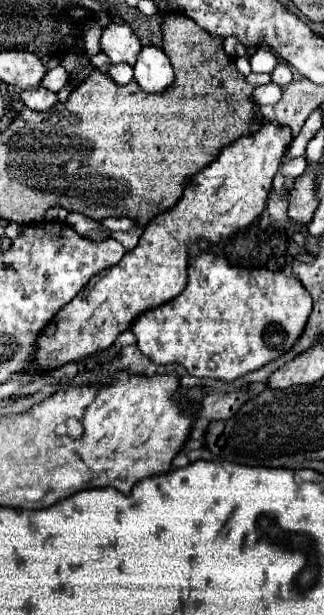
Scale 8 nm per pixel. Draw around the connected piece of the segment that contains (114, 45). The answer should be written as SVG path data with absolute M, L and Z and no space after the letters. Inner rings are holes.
M113 22L103 30L101 50L111 58L111 64L127 62L133 66L137 54L141 52L141 42L127 24Z

